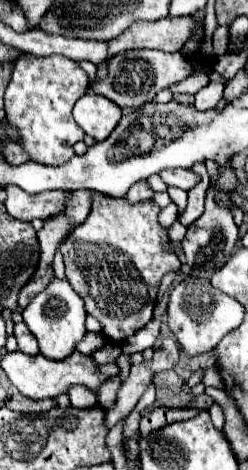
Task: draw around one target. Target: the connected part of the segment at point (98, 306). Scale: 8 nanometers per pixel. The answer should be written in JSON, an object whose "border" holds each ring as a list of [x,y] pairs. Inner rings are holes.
{"border":[[[94,195],[92,213],[88,219],[78,225],[62,245],[62,255],[66,263],[66,279],[72,289],[84,299],[88,315],[96,317],[102,323],[102,333],[112,343],[122,343],[126,337],[142,329],[150,319],[156,307],[156,295],[160,289],[160,281],[166,273],[180,271],[180,259],[174,251],[166,251],[162,247],[164,239],[168,239],[168,229],[158,223],[160,207],[156,203],[146,201],[138,205],[130,205],[124,199],[112,199],[104,195]]]}

